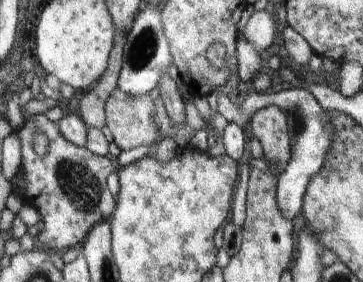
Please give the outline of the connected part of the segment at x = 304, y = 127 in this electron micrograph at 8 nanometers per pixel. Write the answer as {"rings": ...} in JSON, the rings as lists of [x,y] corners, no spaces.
{"rings":[[[296,87],[280,92],[276,91],[273,94],[256,93],[252,90],[240,106],[236,106],[230,101],[229,97],[222,94],[222,96],[217,98],[217,104],[218,113],[222,114],[229,123],[238,124],[240,128],[250,122],[252,116],[258,112],[258,109],[268,105],[278,106],[284,112],[288,122],[291,157],[283,173],[277,178],[275,199],[282,216],[292,222],[302,211],[308,182],[324,166],[324,158],[326,158],[326,154],[330,150],[330,144],[332,144],[334,130],[332,130],[328,112],[316,102],[316,98],[308,90]]]}

